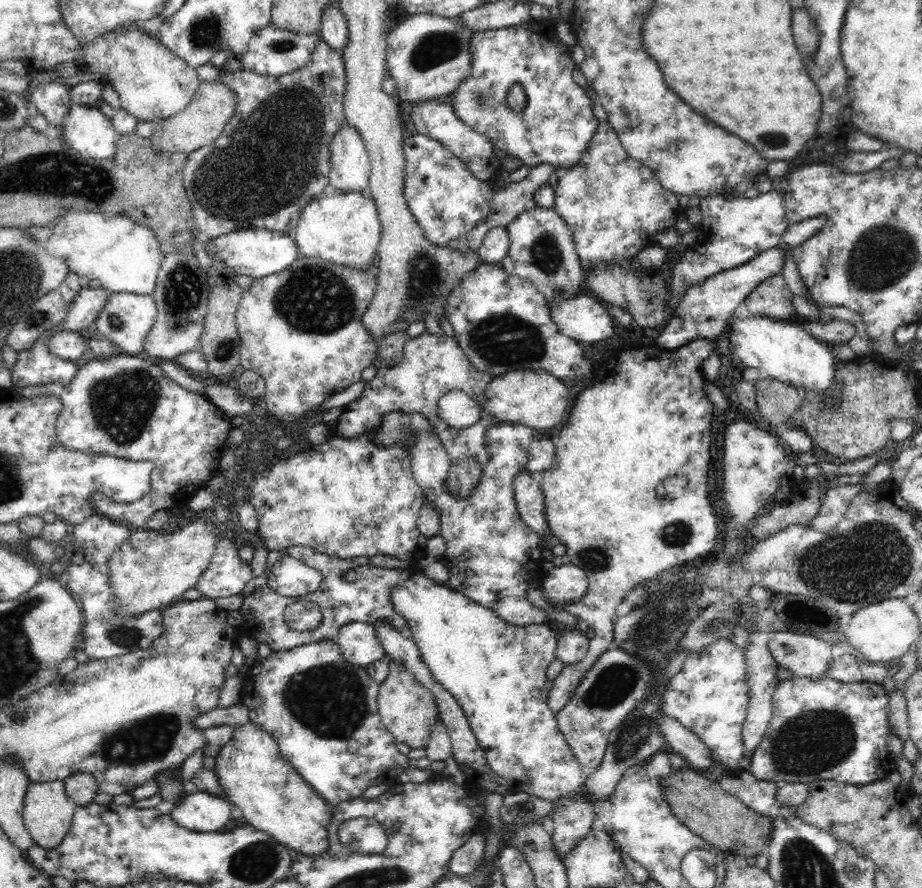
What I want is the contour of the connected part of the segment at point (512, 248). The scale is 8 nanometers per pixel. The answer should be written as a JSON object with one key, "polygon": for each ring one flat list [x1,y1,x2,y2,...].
{"polygon":[[534,204,517,214,506,230,509,234,509,250,507,258,499,266,507,274,532,282,545,297,548,306,565,296,588,292,571,228,556,209]]}

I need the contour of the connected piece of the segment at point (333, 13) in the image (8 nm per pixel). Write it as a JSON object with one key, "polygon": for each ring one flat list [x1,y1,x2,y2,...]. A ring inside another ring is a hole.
{"polygon":[[335,3,328,4,328,9,324,10,318,35,334,50,344,51,346,48,348,44,347,20]]}

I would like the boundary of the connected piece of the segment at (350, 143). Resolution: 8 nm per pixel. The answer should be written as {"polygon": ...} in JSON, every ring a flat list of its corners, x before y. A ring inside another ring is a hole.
{"polygon":[[348,120,336,130,330,152,329,188,362,191,369,186,370,157,358,129]]}

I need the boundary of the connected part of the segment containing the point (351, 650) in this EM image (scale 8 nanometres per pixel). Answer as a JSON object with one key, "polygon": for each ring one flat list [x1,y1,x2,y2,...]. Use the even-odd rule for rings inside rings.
{"polygon":[[351,622,340,628,335,636,343,657,353,665,366,667,386,656,374,625]]}

